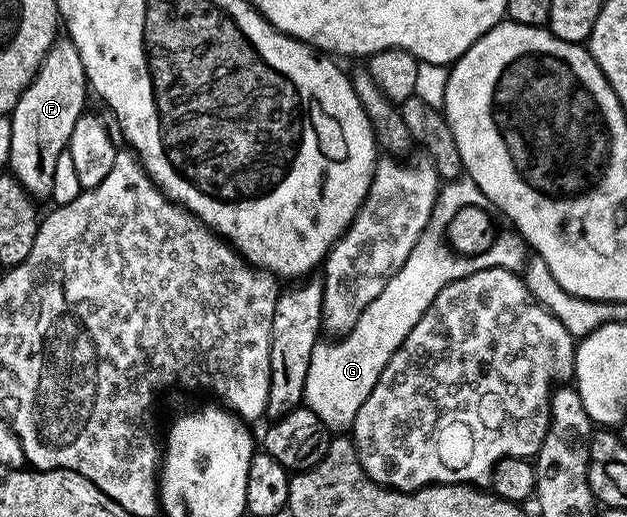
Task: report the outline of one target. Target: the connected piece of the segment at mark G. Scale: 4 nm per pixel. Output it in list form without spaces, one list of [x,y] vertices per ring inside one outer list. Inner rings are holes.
[[[469,176],[449,179],[448,184],[439,189],[430,223],[424,228],[420,240],[416,240],[416,248],[412,248],[404,268],[400,268],[400,272],[388,280],[384,292],[380,292],[380,296],[376,296],[376,300],[372,300],[372,304],[360,312],[360,320],[356,320],[345,336],[337,340],[320,340],[316,344],[308,364],[308,380],[304,384],[304,405],[316,412],[316,416],[320,416],[331,432],[346,432],[353,427],[356,412],[360,412],[364,400],[368,400],[372,388],[376,388],[380,372],[384,372],[388,360],[400,348],[408,332],[416,328],[432,300],[436,300],[438,293],[449,282],[488,268],[518,272],[525,267],[528,247],[517,232],[499,233],[493,244],[479,254],[463,256],[450,249],[446,241],[446,229],[452,216],[456,216],[456,212],[465,206],[486,205],[486,198]]]

